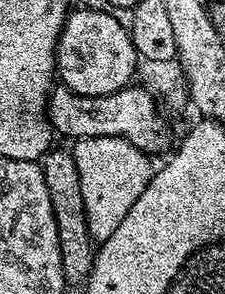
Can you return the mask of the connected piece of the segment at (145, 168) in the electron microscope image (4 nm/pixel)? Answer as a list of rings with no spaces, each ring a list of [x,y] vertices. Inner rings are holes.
[[[98,136],[97,138],[78,138],[71,143],[70,149],[74,156],[74,164],[78,166],[78,184],[82,188],[82,204],[84,205],[84,215],[88,231],[93,243],[105,242],[112,235],[114,228],[126,220],[130,208],[142,196],[142,192],[152,181],[154,166],[151,166],[149,155],[144,154],[134,144],[130,144],[125,138],[115,138],[114,136]]]

